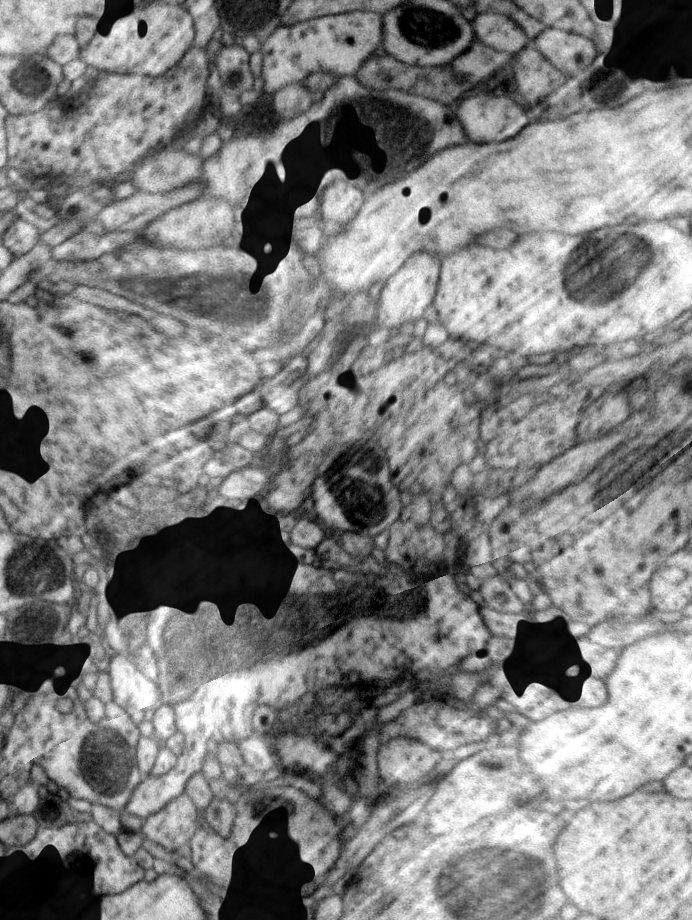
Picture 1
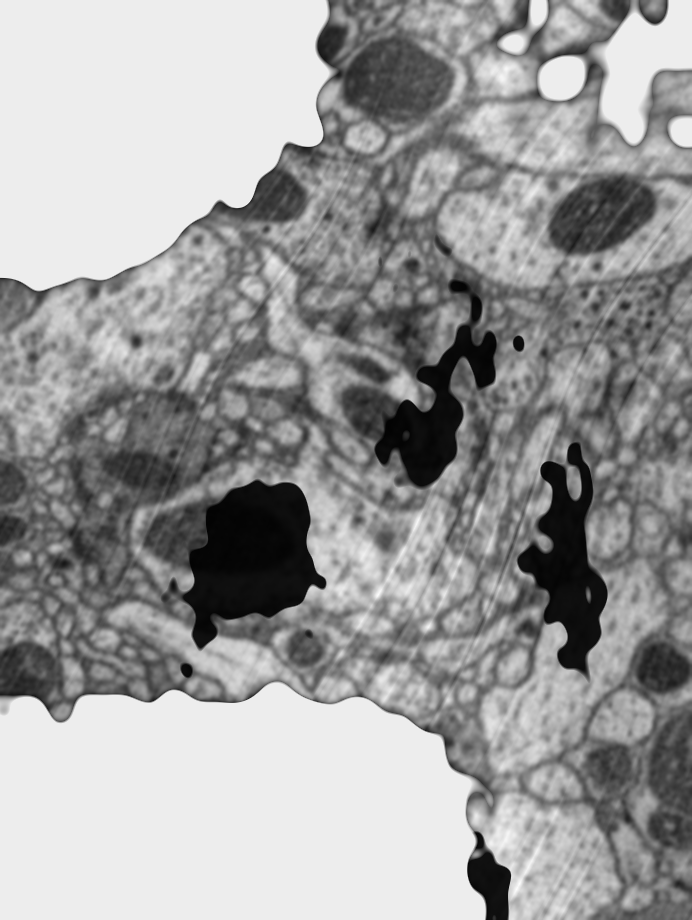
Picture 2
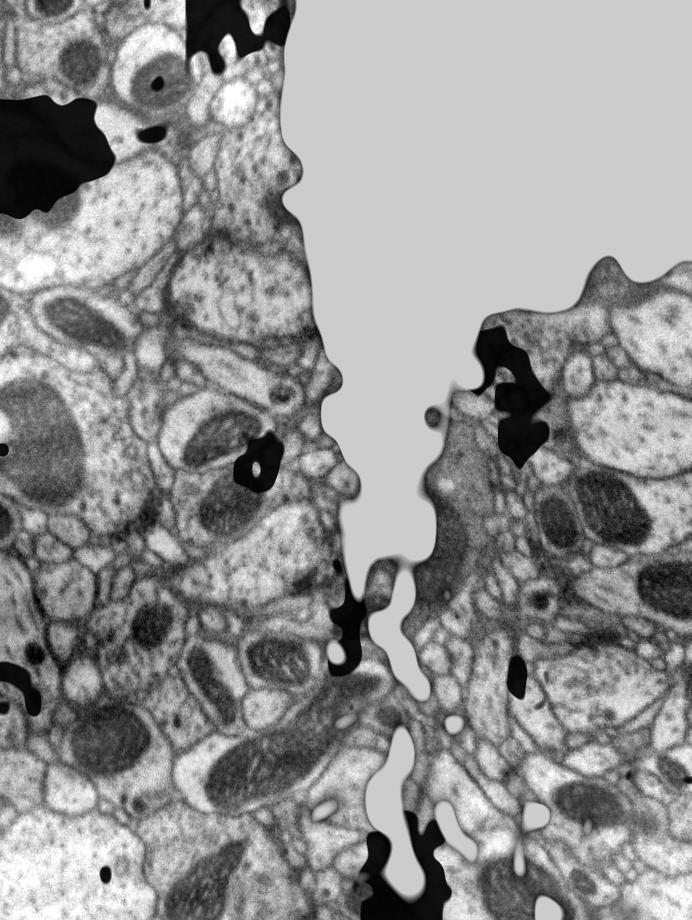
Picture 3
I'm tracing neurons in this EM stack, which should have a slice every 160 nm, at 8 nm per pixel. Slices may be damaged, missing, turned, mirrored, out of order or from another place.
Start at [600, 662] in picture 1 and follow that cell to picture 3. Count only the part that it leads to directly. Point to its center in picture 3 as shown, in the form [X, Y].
[211, 670]

